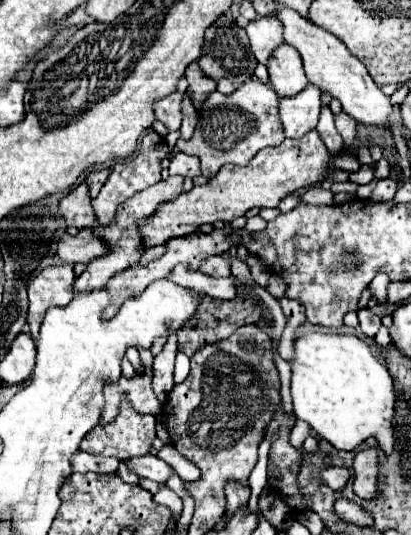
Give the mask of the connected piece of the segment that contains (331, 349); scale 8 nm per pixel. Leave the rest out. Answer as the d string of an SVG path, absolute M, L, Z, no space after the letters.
M305 331L299 339L293 343L293 361L291 365L291 397L293 397L293 411L297 419L307 421L311 429L319 433L321 439L329 441L335 449L353 451L359 443L375 435L381 449L385 453L393 451L393 379L385 367L385 363L379 361L379 357L373 355L371 345L367 345L357 335L337 335L337 333L321 333L321 331Z

